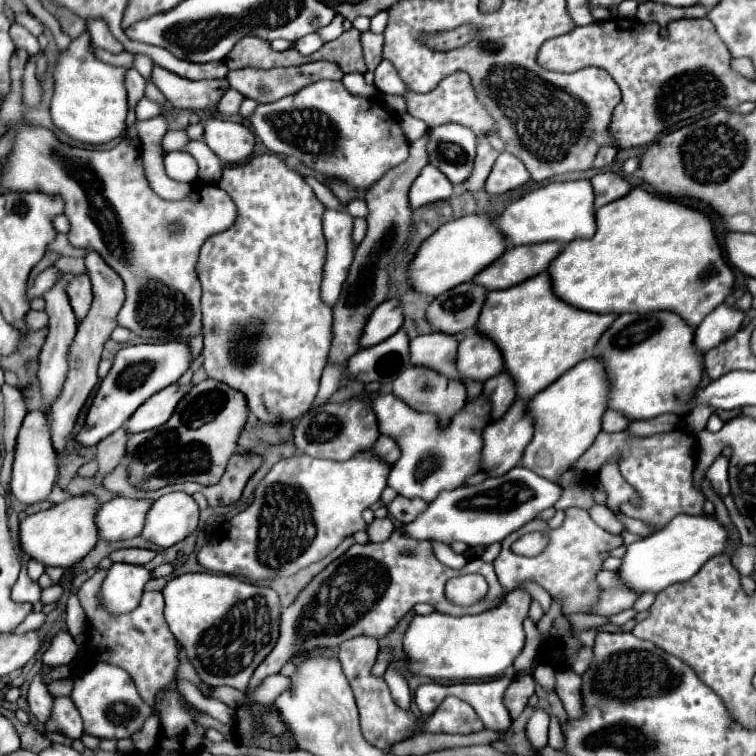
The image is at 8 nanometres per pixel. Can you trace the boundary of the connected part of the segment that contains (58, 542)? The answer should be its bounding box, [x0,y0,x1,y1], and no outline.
[18,495,98,569]

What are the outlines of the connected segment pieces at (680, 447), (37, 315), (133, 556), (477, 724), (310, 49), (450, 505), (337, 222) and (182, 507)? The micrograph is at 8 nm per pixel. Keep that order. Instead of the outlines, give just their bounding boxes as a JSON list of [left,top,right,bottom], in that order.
[[570,431,706,533],[24,309,48,331],[110,549,156,565],[420,697,484,735],[296,33,324,56],[402,467,562,545],[322,209,354,305],[140,493,198,549]]

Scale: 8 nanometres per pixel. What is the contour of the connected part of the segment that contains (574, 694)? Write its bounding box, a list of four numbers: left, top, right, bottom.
[555,667,582,719]

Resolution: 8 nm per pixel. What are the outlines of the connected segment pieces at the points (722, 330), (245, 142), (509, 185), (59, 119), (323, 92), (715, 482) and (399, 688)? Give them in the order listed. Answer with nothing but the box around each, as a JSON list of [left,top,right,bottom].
[[694,303,744,353],[204,119,256,165],[486,151,530,193],[52,31,128,145],[250,81,410,191],[706,455,730,497],[384,669,410,709]]

